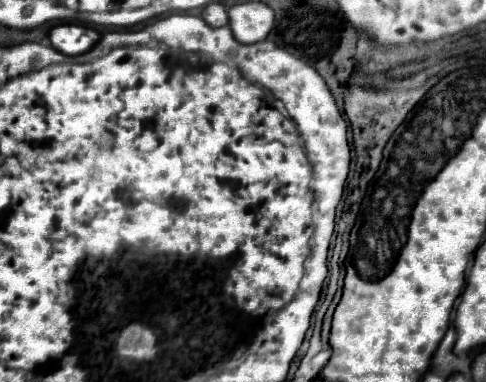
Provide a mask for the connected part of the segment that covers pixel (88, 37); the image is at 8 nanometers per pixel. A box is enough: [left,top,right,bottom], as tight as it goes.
[50,24,100,56]

